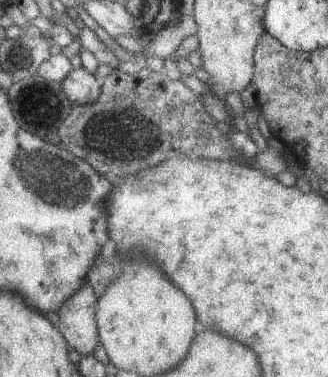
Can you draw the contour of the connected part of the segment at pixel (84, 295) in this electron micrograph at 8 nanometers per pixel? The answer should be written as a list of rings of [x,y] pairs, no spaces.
[[[87,281],[73,297],[65,301],[59,309],[58,328],[65,335],[69,346],[82,356],[93,355],[100,343],[100,327],[98,326],[96,290]]]

